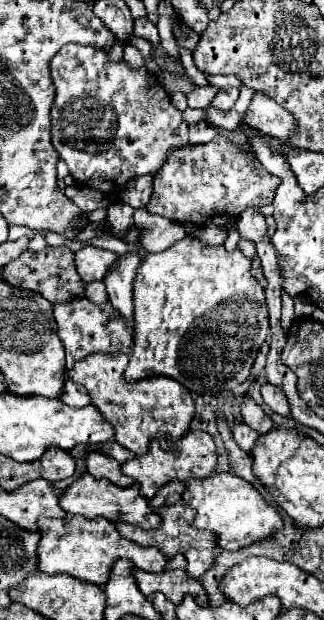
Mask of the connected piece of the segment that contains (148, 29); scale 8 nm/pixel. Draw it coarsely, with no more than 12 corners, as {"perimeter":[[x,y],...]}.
{"perimeter":[[147,17],[134,20],[133,33],[148,39],[161,57],[161,46],[156,25]]}

